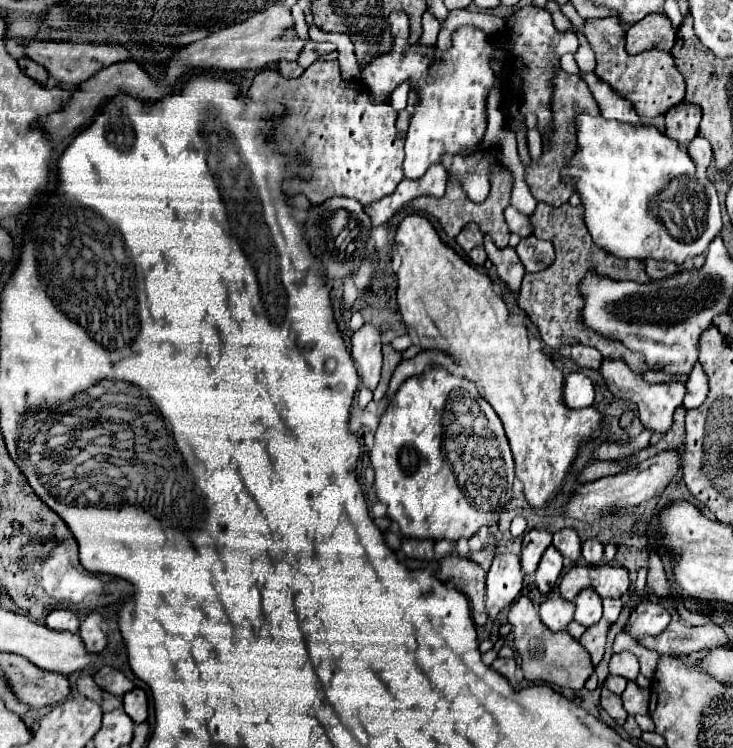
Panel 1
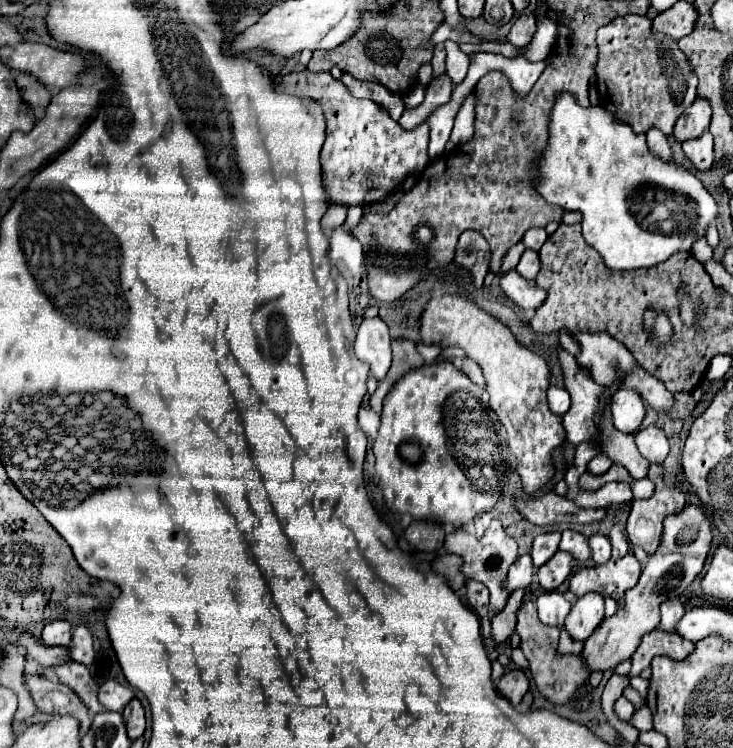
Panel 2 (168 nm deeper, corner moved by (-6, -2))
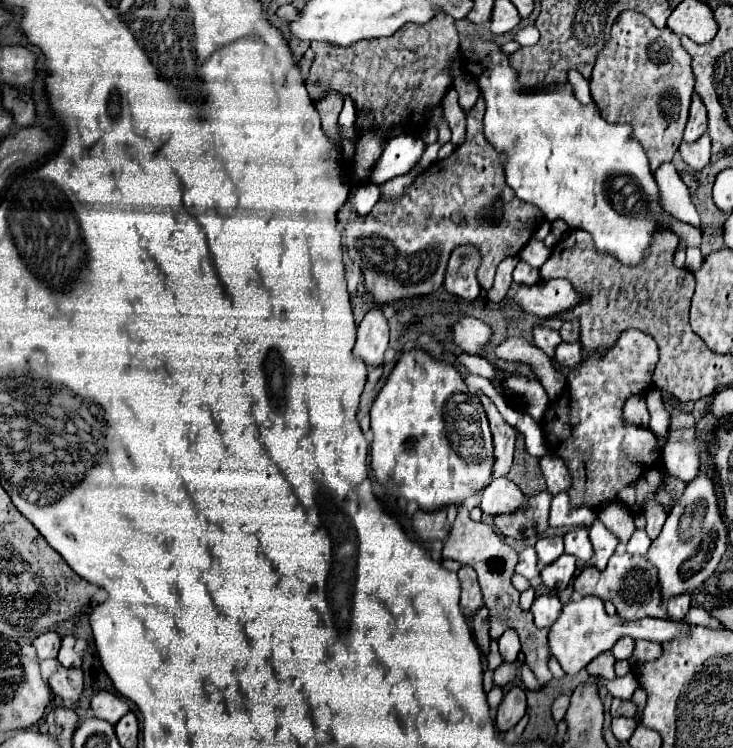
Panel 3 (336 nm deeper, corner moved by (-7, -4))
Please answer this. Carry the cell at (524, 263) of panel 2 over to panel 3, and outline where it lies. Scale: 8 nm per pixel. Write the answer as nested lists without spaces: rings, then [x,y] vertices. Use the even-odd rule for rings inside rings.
[[[520,261],[514,269],[514,283],[526,283],[526,285],[534,285],[536,281],[540,281],[540,275],[534,267],[530,267],[528,263]]]

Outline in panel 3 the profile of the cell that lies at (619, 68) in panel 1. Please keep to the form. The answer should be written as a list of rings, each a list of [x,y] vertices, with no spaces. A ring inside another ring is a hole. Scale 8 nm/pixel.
[[[624,11],[612,25],[612,33],[608,43],[598,53],[594,73],[590,79],[592,99],[600,109],[602,117],[608,123],[628,123],[634,127],[634,137],[642,143],[652,171],[658,169],[660,163],[672,161],[674,151],[682,141],[682,131],[688,119],[688,109],[694,93],[694,73],[690,67],[690,57],[680,45],[680,37],[672,33],[668,27],[658,29],[638,11]]]

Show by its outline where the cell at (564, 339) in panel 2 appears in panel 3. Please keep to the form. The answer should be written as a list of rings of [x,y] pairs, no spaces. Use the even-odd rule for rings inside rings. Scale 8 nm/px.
[[[568,321],[562,325],[560,335],[564,341],[578,341],[578,323],[576,321]]]

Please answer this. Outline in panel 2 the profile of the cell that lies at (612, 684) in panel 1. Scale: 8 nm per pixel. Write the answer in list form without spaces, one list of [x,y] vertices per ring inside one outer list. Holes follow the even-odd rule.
[[[619,697],[619,699],[615,701],[613,711],[615,711],[615,715],[617,715],[619,721],[629,721],[631,715],[633,715],[633,711],[635,711],[635,707],[633,707],[625,697]]]

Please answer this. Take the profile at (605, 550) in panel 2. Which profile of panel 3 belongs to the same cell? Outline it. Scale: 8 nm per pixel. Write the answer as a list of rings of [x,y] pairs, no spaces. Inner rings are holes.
[[[596,519],[590,527],[590,541],[594,545],[594,555],[596,555],[596,567],[602,571],[608,563],[608,559],[612,557],[616,545],[618,545],[618,539],[600,523],[600,519]]]

